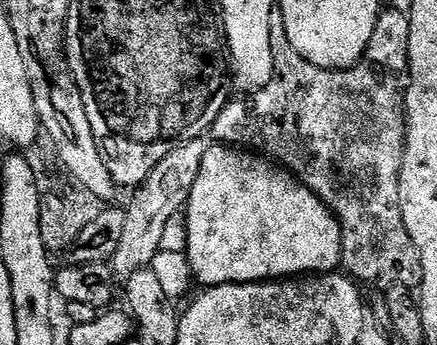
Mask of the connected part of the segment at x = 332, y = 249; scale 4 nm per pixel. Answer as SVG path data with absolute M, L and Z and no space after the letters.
M211 143L211 146L207 150L202 150L201 156L199 158L199 170L197 171L197 179L193 183L191 188L191 193L187 197L187 204L185 206L185 216L187 219L187 252L186 257L188 263L191 265L191 276L196 282L200 281L200 286L210 287L213 285L250 285L252 283L258 283L261 281L273 281L276 279L291 279L296 275L318 275L320 273L330 273L332 271L338 270L340 268L341 262L343 260L343 236L341 235L341 227L339 226L339 221L336 219L335 214L327 208L327 205L322 201L318 195L315 194L313 190L310 189L308 185L303 184L298 177L293 173L288 173L282 165L254 152L248 151L243 147L232 147L230 145L225 145L222 143Z

